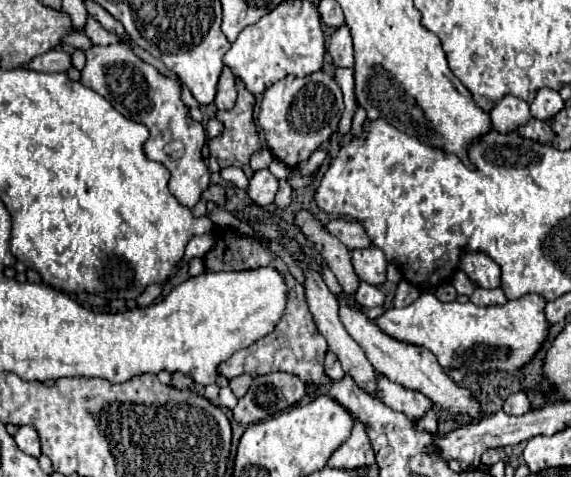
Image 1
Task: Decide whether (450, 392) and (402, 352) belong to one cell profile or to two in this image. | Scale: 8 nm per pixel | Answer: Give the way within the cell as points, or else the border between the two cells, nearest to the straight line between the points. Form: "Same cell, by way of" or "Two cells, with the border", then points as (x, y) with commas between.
Same cell, by way of (445, 397), (418, 376)

